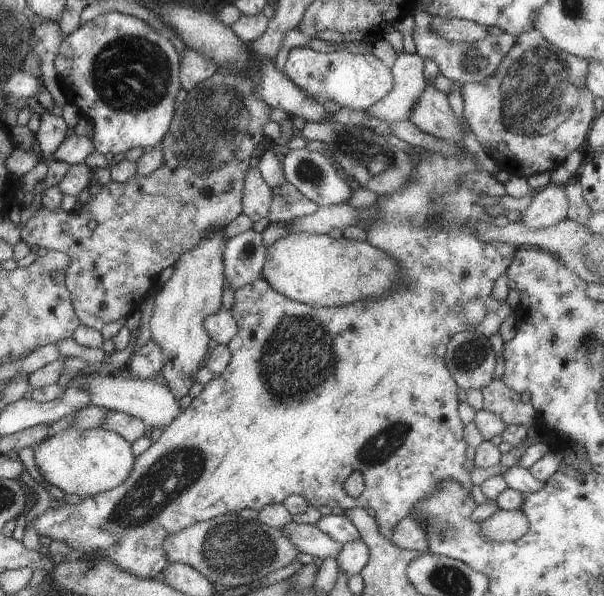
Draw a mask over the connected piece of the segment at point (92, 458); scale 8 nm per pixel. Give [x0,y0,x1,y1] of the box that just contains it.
[32,428,135,497]

